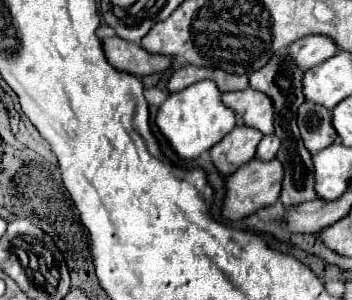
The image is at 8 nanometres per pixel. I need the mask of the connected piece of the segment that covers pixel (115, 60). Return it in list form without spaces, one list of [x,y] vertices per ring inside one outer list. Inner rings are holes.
[[[118,36],[104,38],[104,56],[106,60],[120,72],[130,72],[134,76],[146,76],[146,74],[156,74],[156,72],[166,72],[170,68],[172,58],[160,56],[160,54],[150,54],[142,46],[124,42]]]

